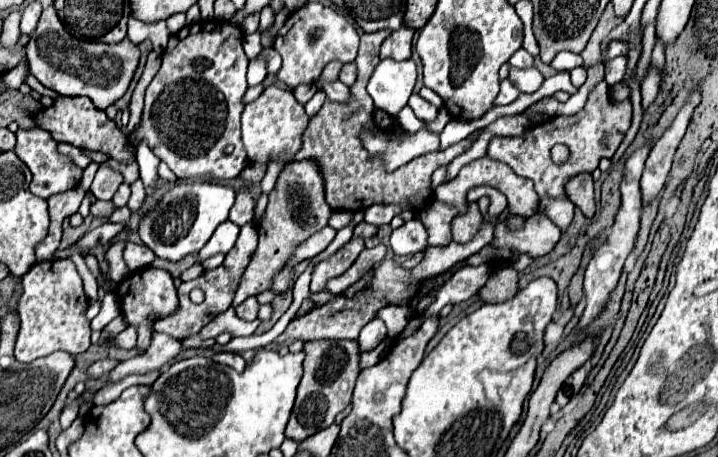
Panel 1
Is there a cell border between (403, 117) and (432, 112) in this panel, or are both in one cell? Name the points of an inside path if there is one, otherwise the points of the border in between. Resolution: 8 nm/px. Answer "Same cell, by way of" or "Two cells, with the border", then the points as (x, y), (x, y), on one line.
Two cells, with the border (408, 104), (420, 119), (423, 119), (425, 122), (428, 123)

